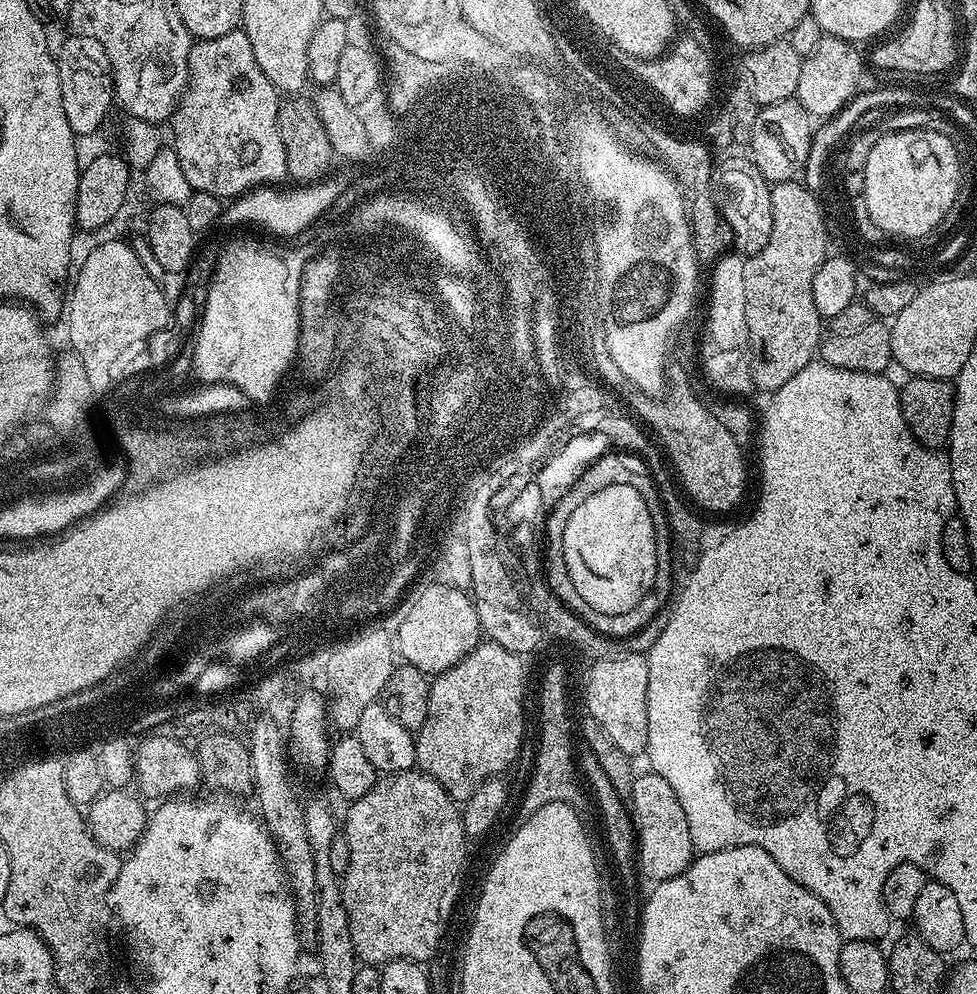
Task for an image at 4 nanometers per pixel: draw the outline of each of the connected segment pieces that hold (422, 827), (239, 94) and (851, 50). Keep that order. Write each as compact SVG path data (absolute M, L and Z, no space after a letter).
M413 770L377 779L369 792L347 807L348 813L342 816L342 835L350 846L350 862L342 877L342 887L357 957L368 966L383 966L392 960L431 961L441 951L440 939L460 896L464 863L468 860L470 840L457 801L434 777Z
M242 30L222 34L222 38L210 38L209 40L197 39L190 50L188 59L188 85L184 88L184 94L180 98L180 103L176 105L176 110L172 114L170 127L172 127L173 136L170 136L170 147L177 152L178 163L182 166L182 171L186 176L189 186L193 193L205 191L206 194L212 194L221 198L235 198L252 188L261 186L280 186L289 179L288 167L286 166L286 146L282 146L282 134L278 130L278 114L282 103L281 93L277 91L266 74L262 72L258 61L254 58L253 47L250 46L250 39Z
M824 34L814 52L803 57L794 99L808 111L809 116L813 118L835 116L852 100L876 88L878 80L872 77L873 69L865 53L863 56L856 48L859 47L851 40Z

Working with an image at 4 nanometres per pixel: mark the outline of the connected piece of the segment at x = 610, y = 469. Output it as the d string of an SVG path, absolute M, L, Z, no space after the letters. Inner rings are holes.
M609 450L593 461L583 474L569 486L569 489L561 495L560 500L551 505L550 511L547 513L548 549L544 552L544 572L548 575L547 591L555 595L582 622L604 636L623 637L634 635L642 630L669 603L670 597L673 595L672 556L666 550L660 552L660 561L656 567L655 586L649 590L646 598L642 598L642 602L638 602L638 606L634 606L634 610L626 610L626 614L614 614L613 616L602 614L598 610L594 610L594 606L590 606L590 602L584 601L582 594L578 594L574 582L570 579L570 570L566 570L566 554L564 553L566 522L570 522L570 514L574 514L574 510L578 506L582 506L582 502L586 502L586 498L590 498L590 494L598 494L598 490L606 490L608 476L620 476L620 480L632 480L634 490L638 490L638 494L642 494L642 502L646 502L646 510L650 510L652 517L660 518L665 515L657 481L652 472L649 471L648 465L639 456L627 450ZM668 595L670 595L669 600Z

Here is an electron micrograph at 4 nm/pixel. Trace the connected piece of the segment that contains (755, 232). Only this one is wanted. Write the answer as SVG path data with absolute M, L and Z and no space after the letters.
M751 155L728 156L721 164L719 161L718 184L724 187L728 195L722 200L722 211L732 231L732 248L740 251L740 256L744 258L766 250L766 242L770 242L770 230L774 230L774 210L770 202L772 190Z

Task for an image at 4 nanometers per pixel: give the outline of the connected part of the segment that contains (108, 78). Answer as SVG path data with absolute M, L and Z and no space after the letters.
M85 32L68 37L55 57L67 122L77 137L84 138L101 126L115 101L112 67L106 57L105 47L98 42L96 36Z

